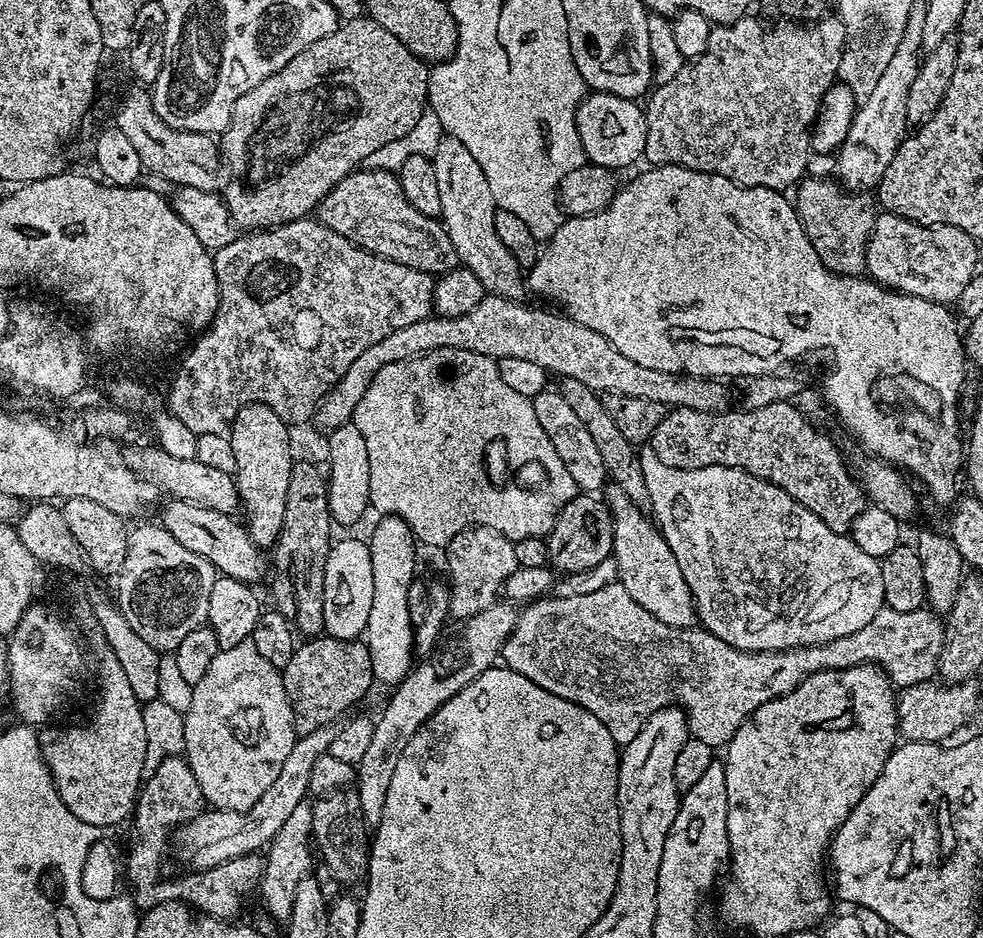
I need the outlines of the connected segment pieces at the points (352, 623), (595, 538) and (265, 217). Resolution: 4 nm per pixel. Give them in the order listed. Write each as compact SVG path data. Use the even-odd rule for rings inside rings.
M340 540L331 545L324 557L324 632L339 640L355 640L364 636L366 622L370 622L370 605L374 602L374 569L370 566L370 550L361 540Z
M578 494L570 502L566 502L554 522L552 531L546 537L551 567L560 574L581 572L590 570L590 566L598 566L602 558L612 555L613 542L612 511L596 494Z
M361 14L355 20L343 21L340 27L334 30L334 34L326 34L326 38L314 42L314 46L306 46L306 50L290 58L290 62L286 62L282 70L270 74L270 78L258 82L258 86L242 94L232 107L232 123L224 129L218 140L220 155L226 165L222 199L228 207L228 213L232 216L233 225L240 230L263 230L274 228L278 224L288 224L291 220L303 220L309 214L315 213L324 195L338 182L342 182L342 178L357 171L363 165L360 164L363 160L370 159L375 152L382 151L387 144L392 144L415 130L416 123L423 118L424 112L426 116L429 75L429 65L419 60L409 48L402 46L402 42L398 42L398 38L394 38L394 34L386 30L386 26L378 26L378 22L369 20L367 15Z

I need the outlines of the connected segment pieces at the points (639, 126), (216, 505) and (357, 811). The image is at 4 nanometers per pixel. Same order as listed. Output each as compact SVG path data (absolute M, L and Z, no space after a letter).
M592 92L585 95L576 112L576 125L584 155L593 164L621 170L620 168L628 168L636 159L639 161L643 157L648 118L645 109L635 100L618 98L605 92Z
M158 446L151 447L128 448L125 450L124 456L122 455L122 460L123 463L128 465L128 469L136 473L140 479L153 484L157 493L164 495L165 492L165 497L181 500L182 502L190 502L194 506L202 506L206 510L218 510L218 514L226 514L227 516L232 516L240 508L240 495L236 489L236 481L233 474L226 474L223 470L214 470L211 466L205 466L196 459L173 458L171 454L166 454L166 450L162 450Z
M338 787L312 804L312 838L315 851L324 855L322 864L331 870L341 886L359 885L367 877L370 825L364 820L362 802L358 802L356 791Z

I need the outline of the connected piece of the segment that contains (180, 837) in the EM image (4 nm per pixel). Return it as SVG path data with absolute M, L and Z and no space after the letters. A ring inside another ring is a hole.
M329 726L319 728L310 734L299 737L290 750L286 762L282 762L282 770L278 770L278 778L274 778L274 786L254 802L249 812L221 812L205 810L193 820L187 820L174 833L174 852L188 870L203 870L219 864L230 862L239 856L251 856L267 849L274 834L282 830L286 818L290 818L296 807L305 803L309 795L310 774L314 762L327 753L330 742L334 742L336 728Z

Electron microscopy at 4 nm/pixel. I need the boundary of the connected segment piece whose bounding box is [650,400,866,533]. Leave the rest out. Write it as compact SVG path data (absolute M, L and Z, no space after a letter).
M783 400L770 406L762 406L751 410L721 410L719 412L702 412L689 408L674 408L665 411L662 422L658 422L658 430L654 430L650 446L666 466L694 470L706 466L730 466L741 468L744 472L754 474L790 494L810 514L818 514L826 526L835 532L847 533L851 524L866 507L864 489L860 481L848 469L842 453L836 449L836 444L824 432L819 432L802 413L796 409L795 403Z

